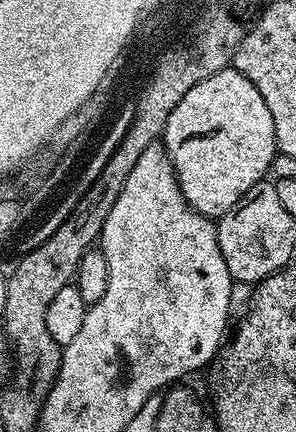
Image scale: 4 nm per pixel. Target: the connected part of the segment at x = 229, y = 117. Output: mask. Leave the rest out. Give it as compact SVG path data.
M233 66L196 82L176 102L176 110L168 114L161 143L170 156L184 198L200 214L211 218L232 210L256 182L263 180L278 152L272 114L260 98L260 90Z

